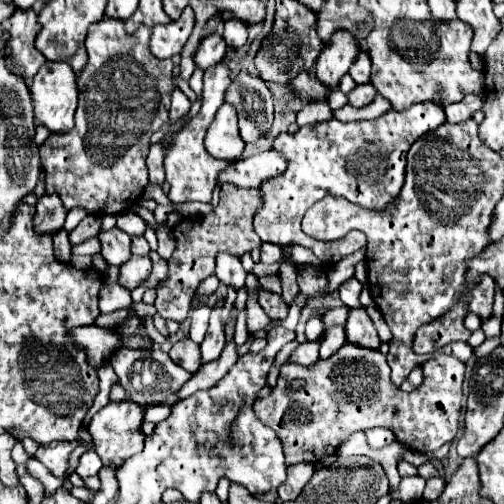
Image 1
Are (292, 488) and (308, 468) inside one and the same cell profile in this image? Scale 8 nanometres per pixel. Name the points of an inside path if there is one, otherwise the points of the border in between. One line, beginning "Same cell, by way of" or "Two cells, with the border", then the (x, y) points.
Same cell, by way of (301, 479)

